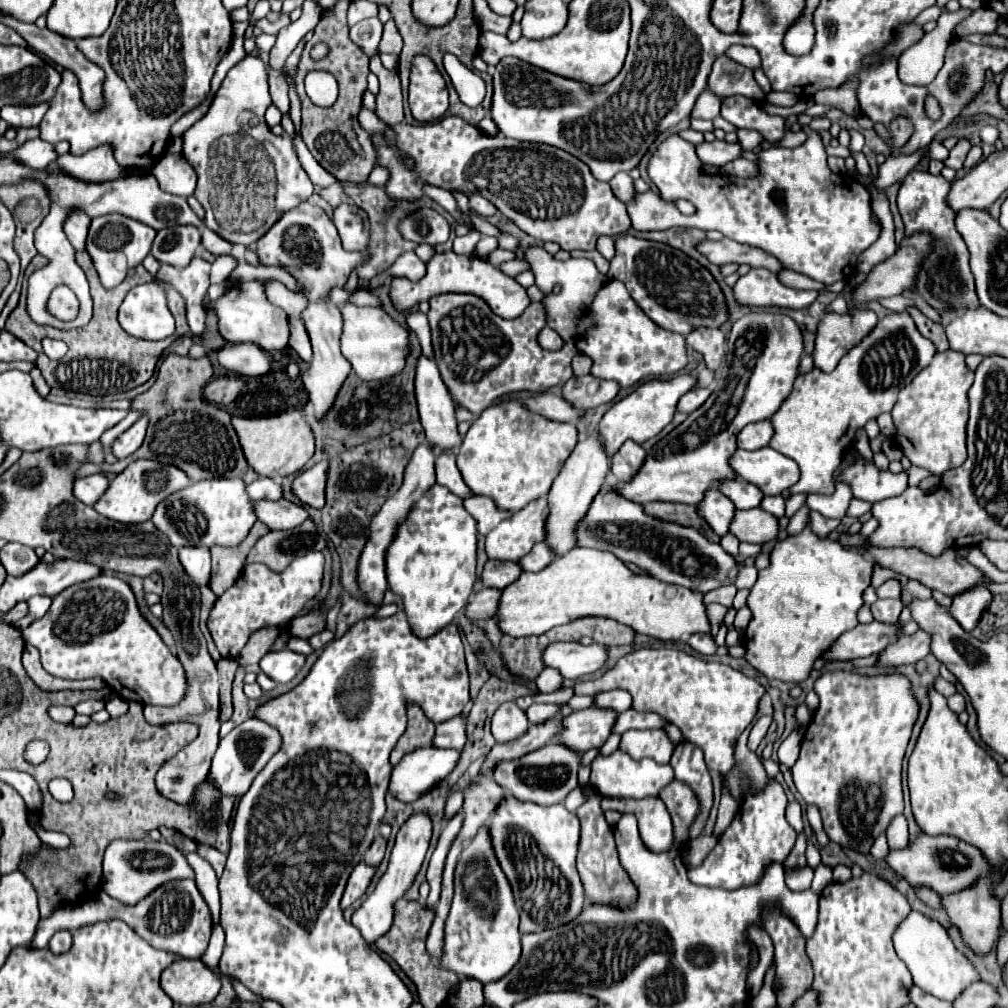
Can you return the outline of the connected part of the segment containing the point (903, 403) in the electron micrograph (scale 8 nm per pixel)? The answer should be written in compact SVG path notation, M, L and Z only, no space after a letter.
M937 351L927 365L907 387L901 389L891 411L895 423L893 439L899 439L901 451L913 465L925 467L935 475L965 461L965 427L969 417L967 391L973 383L973 371L965 365L965 355L957 351Z

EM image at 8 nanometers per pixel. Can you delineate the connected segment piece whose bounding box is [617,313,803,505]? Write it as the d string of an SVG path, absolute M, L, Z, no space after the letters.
M749 313L735 321L727 339L725 367L721 367L713 393L697 387L683 395L677 409L691 415L649 451L645 465L633 481L625 485L617 483L617 491L641 505L649 501L697 505L709 487L725 479L735 479L737 475L729 459L737 451L737 433L749 423L773 417L793 389L801 355L803 337L791 317Z

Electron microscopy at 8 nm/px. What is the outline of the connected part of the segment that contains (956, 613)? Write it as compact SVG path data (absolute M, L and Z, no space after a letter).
M975 589L973 593L961 593L961 597L953 597L949 613L969 633L977 627L981 613L987 609L991 597L993 595L989 593L989 589Z

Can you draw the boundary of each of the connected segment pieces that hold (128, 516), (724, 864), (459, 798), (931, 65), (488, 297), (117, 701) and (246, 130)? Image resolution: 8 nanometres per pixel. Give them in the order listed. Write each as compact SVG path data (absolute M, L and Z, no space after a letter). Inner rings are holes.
M139 459L133 461L123 473L119 473L109 489L105 491L105 495L101 497L101 501L97 501L97 505L93 505L101 515L119 521L119 523L143 523L147 519L153 517L155 507L167 499L171 493L189 487L189 477L185 471L181 471L175 465L163 465L159 461L153 459Z
M773 781L773 789L769 789L769 793L761 793L761 797L753 797L753 793L749 793L727 831L719 837L715 849L705 857L699 867L689 869L689 881L703 887L739 889L743 885L757 883L767 863L783 863L797 839L795 829L785 819L785 807L787 797L777 781Z
M461 791L459 793L451 793L449 799L447 799L447 805L445 805L445 811L443 811L445 821L451 819L453 815L457 815L461 809L463 809L463 793Z
M959 9L955 13L949 13L949 11L941 13L937 27L931 33L927 33L917 45L913 45L901 53L901 57L899 57L901 81L927 87L943 65L945 49L951 41L951 31L971 13L973 13L971 9Z
M453 251L447 253L439 253L435 255L429 263L427 263L427 273L421 281L413 283L409 279L393 279L391 283L391 299L395 303L395 307L399 311L409 311L413 305L417 305L419 301L429 301L429 297L433 295L441 295L441 293L473 293L473 295L481 295L489 307L493 309L493 313L501 315L503 319L515 319L519 317L527 305L529 305L529 295L527 291L509 275L501 273L497 267L477 259L477 257L467 257L467 255L457 255Z
M115 695L115 697L111 697L111 699L105 703L105 709L109 711L109 715L111 715L111 717L121 717L121 715L125 715L125 713L127 713L129 703L127 703L123 697Z
M247 55L243 61L229 69L207 115L181 135L183 157L191 163L199 177L195 197L205 209L205 225L227 241L247 247L263 237L267 229L277 221L277 217L281 217L281 213L297 207L301 201L307 201L313 193L313 183L301 167L291 139L277 137L267 127L265 109L269 105L271 97L267 65L261 59ZM221 137L225 139L221 141ZM265 157L273 163L273 171L265 169ZM255 169L261 169L261 177L255 175Z

